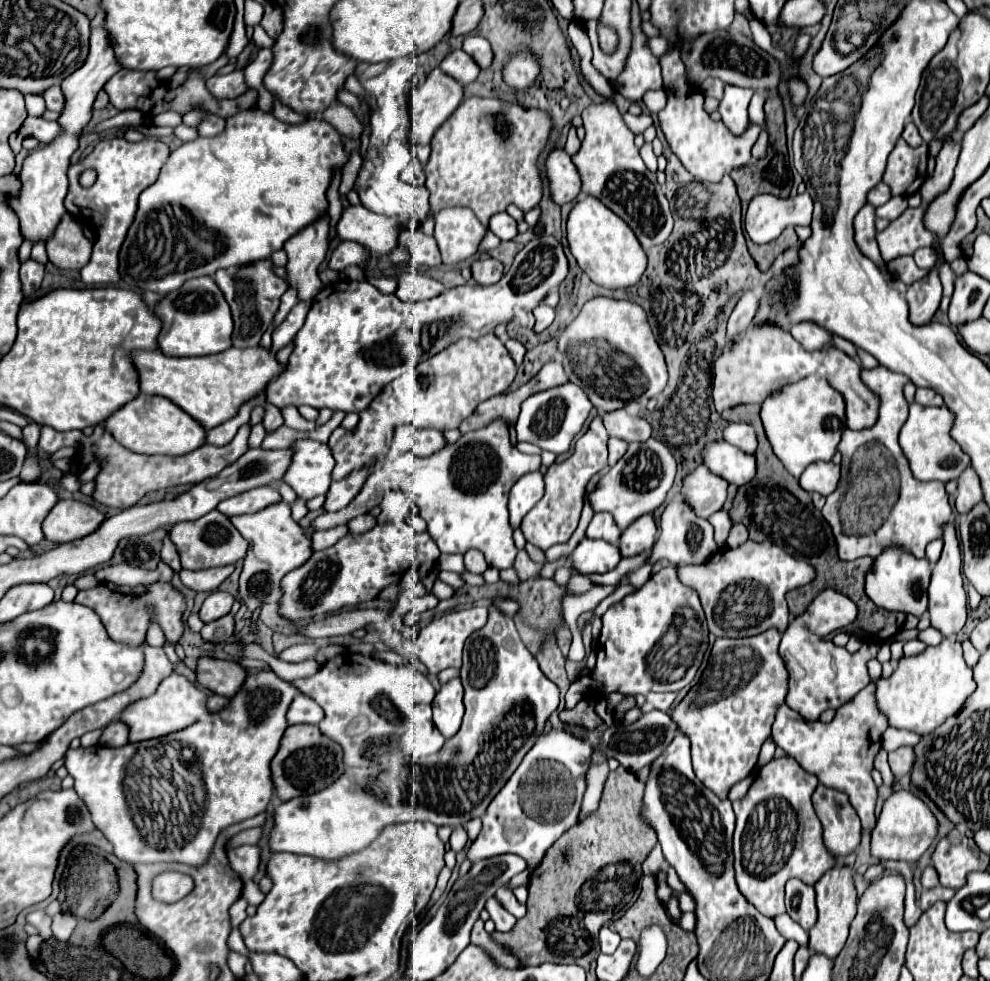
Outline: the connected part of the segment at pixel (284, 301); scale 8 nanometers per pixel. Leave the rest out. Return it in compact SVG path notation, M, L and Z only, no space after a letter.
M287 289L283 295L281 295L281 305L279 305L279 309L277 309L277 313L275 313L275 317L273 317L273 323L271 323L271 327L279 327L281 323L283 323L283 319L287 317L287 313L291 311L291 307L293 305L297 305L297 291L295 289Z

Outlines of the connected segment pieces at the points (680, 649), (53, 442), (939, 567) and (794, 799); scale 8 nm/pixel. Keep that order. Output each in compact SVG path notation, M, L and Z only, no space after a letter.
M675 567L661 569L653 573L641 589L625 595L603 615L603 629L597 645L597 671L593 673L593 679L597 675L597 685L607 693L647 695L651 691L679 691L695 677L709 645L707 635L709 631L697 593L677 579Z
M97 425L91 437L85 437L81 431L65 431L59 433L51 427L41 427L41 439L39 439L39 449L43 455L53 455L61 447L75 447L79 451L77 461L83 465L89 465L93 459L101 461L101 471L95 477L97 489L93 493L93 499L117 507L117 509L127 509L133 507L143 495L159 489L167 489L171 485L185 485L185 483L201 483L203 479L216 475L223 470L223 467L236 461L247 449L249 449L249 431L251 425L241 425L237 435L233 437L231 443L217 447L217 445L203 445L201 449L195 449L193 453L181 455L181 457L165 457L165 455L139 455L129 449L125 449L121 443L115 441L115 437L103 429L103 425Z
M953 525L945 527L943 535L945 547L941 553L941 559L933 567L931 575L931 585L929 585L929 617L931 617L931 627L939 629L943 637L953 637L957 635L967 619L967 595L963 589L963 579L961 579L961 553L959 553L959 541Z
M779 757L759 769L743 799L733 801L737 815L733 837L737 885L745 899L767 917L785 913L783 889L789 879L797 877L815 885L837 863L823 845L821 823L811 805L817 783L817 777L807 773L793 757Z

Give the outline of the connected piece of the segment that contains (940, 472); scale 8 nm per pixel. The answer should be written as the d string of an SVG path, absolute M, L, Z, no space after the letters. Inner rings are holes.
M923 405L909 407L909 417L899 433L899 445L905 457L909 459L915 479L947 483L949 479L957 479L969 465L969 457L949 437L951 425L953 425L953 413L945 407L923 407Z

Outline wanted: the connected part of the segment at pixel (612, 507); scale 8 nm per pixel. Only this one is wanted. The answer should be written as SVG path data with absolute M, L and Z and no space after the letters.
M649 439L645 443L629 443L627 453L609 469L607 475L603 475L595 487L593 493L589 493L589 503L595 513L607 511L613 515L619 529L625 529L631 525L637 517L645 513L653 513L663 501L667 491L673 485L677 463L669 449L657 441Z

